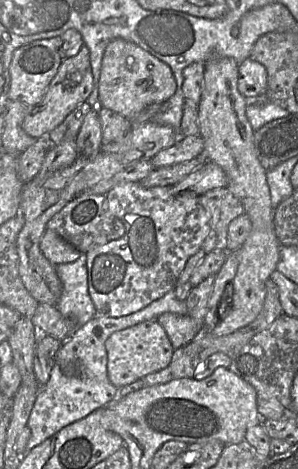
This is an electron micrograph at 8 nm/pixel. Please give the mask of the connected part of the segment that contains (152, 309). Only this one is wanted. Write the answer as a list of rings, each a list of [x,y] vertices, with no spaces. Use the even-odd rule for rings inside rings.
[[[174,289],[130,315],[114,318],[97,314],[84,325],[77,327],[57,351],[48,382],[39,386],[27,422],[30,438],[25,452],[52,437],[65,426],[86,417],[101,407],[106,407],[122,395],[121,388],[111,384],[108,379],[105,341],[116,331],[144,321],[156,320],[158,316],[166,312],[178,315],[188,314],[186,302],[176,297]],[[57,360],[60,362],[76,361],[83,368],[83,375],[66,374]]]

